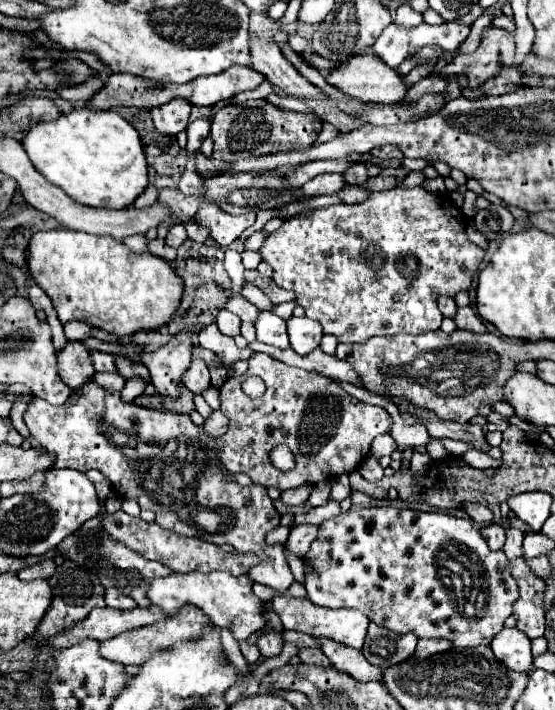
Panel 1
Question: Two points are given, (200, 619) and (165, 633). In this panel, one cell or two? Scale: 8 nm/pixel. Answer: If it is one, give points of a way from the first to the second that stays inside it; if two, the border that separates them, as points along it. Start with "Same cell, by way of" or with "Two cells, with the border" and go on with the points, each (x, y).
Same cell, by way of (183, 620)

